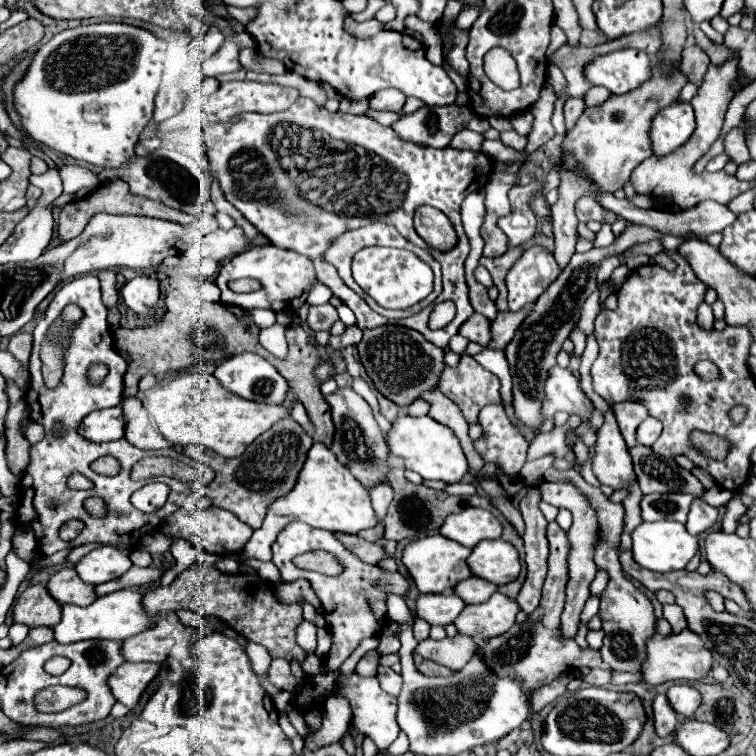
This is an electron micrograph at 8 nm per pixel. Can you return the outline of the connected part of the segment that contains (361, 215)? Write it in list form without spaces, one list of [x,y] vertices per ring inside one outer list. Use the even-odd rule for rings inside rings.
[[[299,96],[285,112],[247,112],[229,118],[225,124],[213,124],[213,176],[219,180],[225,200],[277,248],[311,256],[319,282],[343,282],[335,266],[321,258],[321,252],[335,236],[373,222],[383,222],[395,226],[403,238],[411,240],[411,244],[427,250],[427,244],[423,244],[413,228],[413,214],[425,204],[445,212],[459,236],[459,244],[451,252],[433,252],[443,268],[443,294],[437,302],[451,300],[457,306],[455,318],[445,328],[429,328],[431,306],[423,308],[415,318],[387,320],[375,314],[351,288],[329,288],[333,296],[355,312],[361,330],[385,326],[389,322],[401,324],[421,332],[443,352],[449,350],[449,340],[459,334],[461,324],[473,314],[463,272],[463,262],[471,248],[461,226],[461,204],[471,190],[487,184],[491,170],[493,162],[489,156],[483,156],[483,152],[413,144],[371,116],[329,112],[305,96]],[[303,212],[319,212],[319,216],[299,218]]]

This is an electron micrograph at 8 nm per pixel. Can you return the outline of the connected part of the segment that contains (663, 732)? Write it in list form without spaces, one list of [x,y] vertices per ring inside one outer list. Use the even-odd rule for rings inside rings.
[[[657,694],[653,700],[653,722],[655,722],[655,732],[657,736],[669,736],[675,732],[679,720],[675,712],[671,712],[671,706],[667,704],[665,694]]]

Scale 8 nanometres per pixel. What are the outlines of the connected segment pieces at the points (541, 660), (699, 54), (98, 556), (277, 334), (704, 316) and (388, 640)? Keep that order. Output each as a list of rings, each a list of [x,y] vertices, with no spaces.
[[[549,522],[547,526],[547,540],[549,540],[549,572],[543,584],[543,594],[539,606],[529,614],[529,618],[523,624],[513,624],[509,632],[495,636],[483,644],[483,654],[493,672],[499,672],[499,676],[519,676],[525,680],[529,688],[541,688],[549,682],[553,682],[557,676],[589,666],[597,668],[601,666],[601,654],[599,650],[581,650],[579,644],[573,638],[567,638],[567,652],[555,652],[561,646],[561,624],[559,616],[563,612],[565,604],[565,584],[569,580],[569,540],[567,532],[559,528],[557,522]]]
[[[689,44],[689,46],[683,48],[683,52],[681,52],[681,70],[691,82],[701,84],[701,80],[707,72],[707,66],[709,66],[709,56],[703,48],[699,48],[697,44]]]
[[[113,546],[95,548],[75,564],[79,578],[93,586],[119,578],[129,568],[131,568],[131,560],[129,560],[127,552],[117,550]]]
[[[273,324],[269,328],[263,328],[259,334],[259,342],[261,346],[271,352],[277,358],[287,356],[287,340],[285,340],[285,326],[281,324]]]
[[[703,302],[703,304],[699,306],[699,310],[697,310],[697,320],[699,320],[699,324],[701,324],[703,328],[713,328],[713,310],[711,310],[711,306],[709,306],[707,302]]]
[[[381,636],[381,642],[377,648],[380,655],[397,653],[401,647],[401,643],[397,636]]]

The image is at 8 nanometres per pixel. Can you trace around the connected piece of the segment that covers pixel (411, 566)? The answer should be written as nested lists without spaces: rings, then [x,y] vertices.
[[[425,536],[421,540],[415,540],[411,544],[405,546],[403,550],[403,564],[409,570],[415,586],[419,588],[419,592],[433,592],[433,594],[443,594],[443,592],[451,592],[453,586],[459,580],[465,580],[471,576],[469,568],[467,568],[467,556],[471,554],[469,548],[445,538],[445,536]]]

